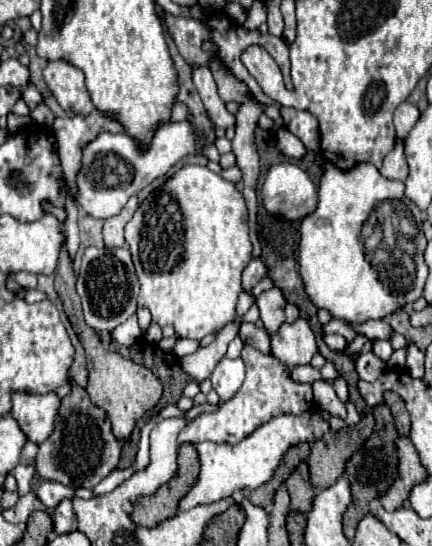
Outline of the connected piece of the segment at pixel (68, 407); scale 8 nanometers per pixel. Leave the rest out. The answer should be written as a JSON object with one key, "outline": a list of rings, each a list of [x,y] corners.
{"outline":[[[74,383],[72,393],[62,399],[62,405],[60,405],[60,411],[56,417],[54,433],[38,449],[38,457],[36,457],[38,477],[44,481],[56,481],[56,483],[62,483],[68,487],[86,487],[90,483],[90,489],[94,489],[108,473],[112,473],[116,469],[118,459],[120,459],[120,443],[112,435],[108,415],[102,409],[98,409],[94,403],[90,403],[88,393],[80,385]]]}

